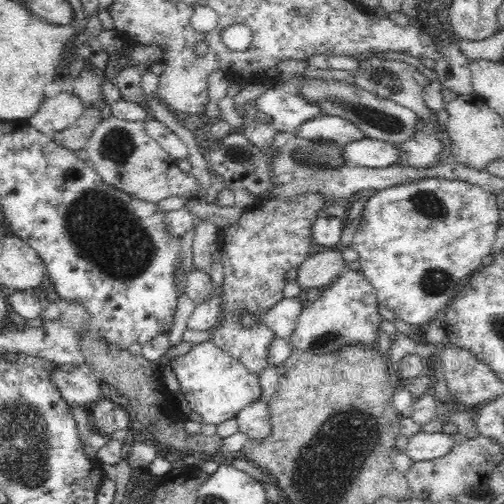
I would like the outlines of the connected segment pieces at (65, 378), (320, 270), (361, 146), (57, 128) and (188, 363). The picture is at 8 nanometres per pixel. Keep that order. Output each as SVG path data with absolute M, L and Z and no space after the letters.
M86 363L74 366L68 372L62 371L60 365L56 365L48 375L70 407L79 406L86 409L101 398L102 384L97 381L93 368Z
M340 247L317 249L317 253L306 258L298 267L295 281L306 291L320 288L337 279L349 267L344 260Z
M364 138L344 145L344 161L351 166L380 168L395 165L402 158L396 144Z
M62 91L53 98L45 97L38 111L27 122L39 132L52 135L73 126L82 117L84 110L85 106L77 95Z
M210 340L192 345L184 356L165 360L165 362L170 364L180 383L181 393L185 396L184 406L200 415L202 424L218 426L234 419L254 400L262 398L258 380L260 374L248 372L244 364L232 358Z

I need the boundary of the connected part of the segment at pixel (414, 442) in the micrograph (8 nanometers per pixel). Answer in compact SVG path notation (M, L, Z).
M423 430L407 439L404 451L414 463L444 456L456 444L452 437L442 431L429 433Z

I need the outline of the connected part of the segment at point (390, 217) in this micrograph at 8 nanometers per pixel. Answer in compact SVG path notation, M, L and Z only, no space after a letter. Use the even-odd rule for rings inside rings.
M438 178L390 186L368 197L351 247L358 253L358 269L376 289L379 304L387 306L397 318L416 325L420 330L440 316L468 277L482 269L483 260L494 252L492 244L501 225L496 201L496 195L484 192L474 184Z

